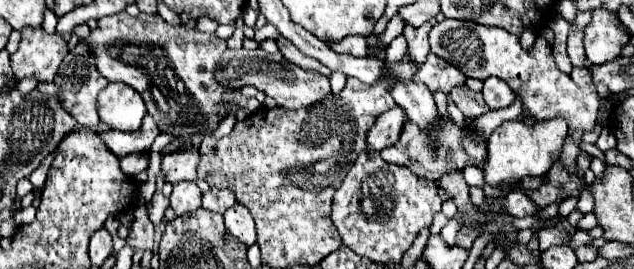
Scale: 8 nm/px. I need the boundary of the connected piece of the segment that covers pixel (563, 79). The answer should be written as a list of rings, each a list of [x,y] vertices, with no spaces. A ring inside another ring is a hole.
[[[444,19],[442,23],[436,23],[430,31],[430,49],[450,61],[454,67],[458,67],[466,77],[472,79],[488,79],[498,77],[510,85],[510,89],[520,97],[522,101],[522,115],[530,115],[536,121],[546,121],[552,117],[566,117],[570,127],[570,137],[586,153],[605,162],[604,153],[595,145],[584,143],[582,135],[586,131],[592,131],[596,125],[596,115],[600,107],[600,97],[596,93],[594,83],[578,87],[570,75],[562,73],[552,57],[550,43],[544,37],[536,37],[534,47],[530,51],[522,49],[516,35],[508,33],[500,27],[484,27],[474,25],[466,21],[456,19]]]

